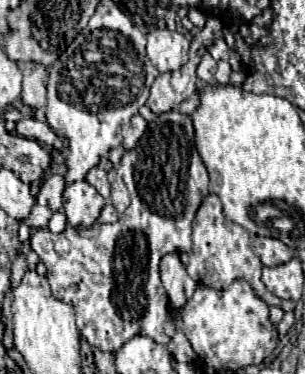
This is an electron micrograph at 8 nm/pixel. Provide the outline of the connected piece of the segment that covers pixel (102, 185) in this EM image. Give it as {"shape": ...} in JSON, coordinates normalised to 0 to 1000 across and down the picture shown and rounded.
{"shape":[[[321,447],[295,452],[289,468],[282,468],[282,484],[289,484],[341,532],[361,527],[361,489],[354,489],[354,479],[348,479],[348,457],[341,457],[341,452],[321,452]]]}

